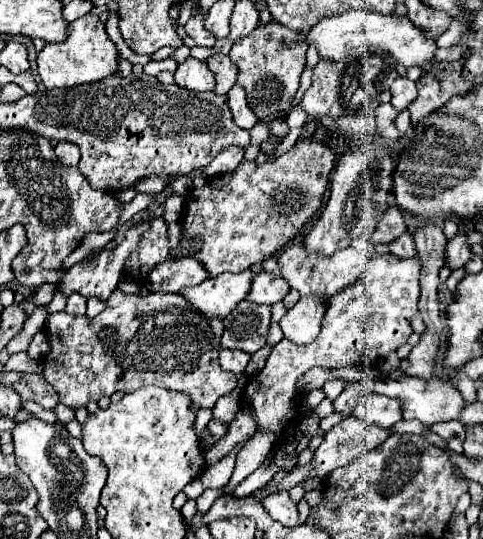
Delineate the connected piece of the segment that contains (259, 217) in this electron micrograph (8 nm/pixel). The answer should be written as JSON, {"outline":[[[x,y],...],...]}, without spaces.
{"outline":[[[297,140],[279,158],[271,158],[263,164],[243,160],[237,170],[209,178],[201,188],[191,188],[183,226],[187,236],[203,240],[203,248],[195,258],[207,268],[209,276],[243,272],[283,250],[319,212],[333,160],[333,150],[323,142]]]}

